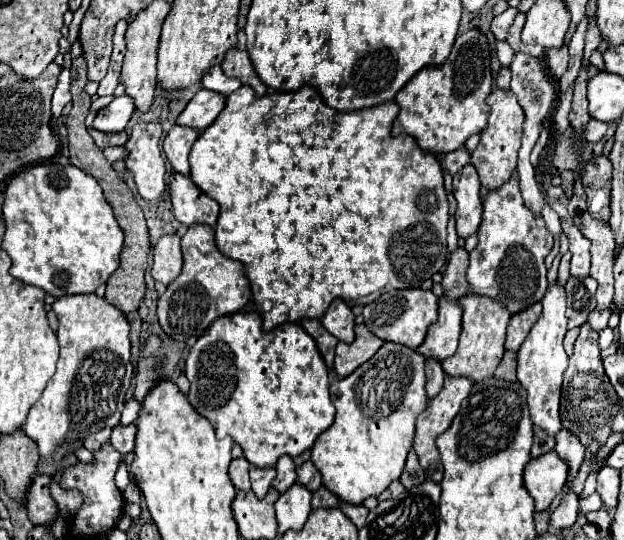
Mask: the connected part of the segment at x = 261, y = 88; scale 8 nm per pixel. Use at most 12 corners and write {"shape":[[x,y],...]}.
{"shape":[[227,51],[221,69],[263,97],[267,87],[253,71],[247,51]]}

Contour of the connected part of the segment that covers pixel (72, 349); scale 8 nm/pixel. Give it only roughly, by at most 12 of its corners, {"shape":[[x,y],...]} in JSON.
{"shape":[[95,293],[59,297],[57,371],[23,425],[51,457],[115,427],[129,323]]}

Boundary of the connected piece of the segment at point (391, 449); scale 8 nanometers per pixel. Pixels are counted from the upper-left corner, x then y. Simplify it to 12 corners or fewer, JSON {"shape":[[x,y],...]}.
{"shape":[[385,343],[331,383],[311,461],[363,503],[399,479],[425,359]]}

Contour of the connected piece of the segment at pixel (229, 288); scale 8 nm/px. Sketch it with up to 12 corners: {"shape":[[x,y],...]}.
{"shape":[[211,227],[181,239],[183,269],[157,299],[175,341],[251,299],[241,263]]}

